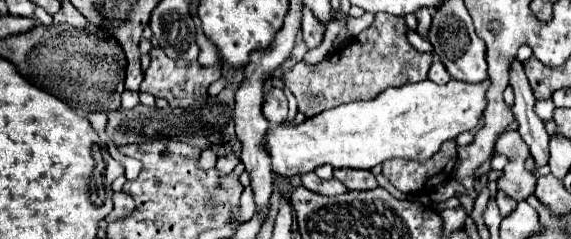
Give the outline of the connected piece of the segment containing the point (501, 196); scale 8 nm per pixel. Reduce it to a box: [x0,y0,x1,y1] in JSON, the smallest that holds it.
[495,193,517,217]

